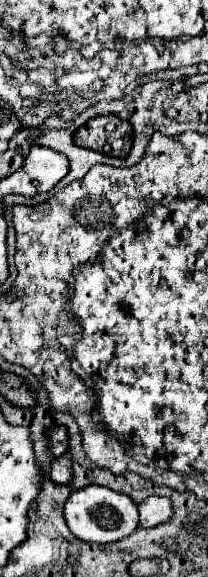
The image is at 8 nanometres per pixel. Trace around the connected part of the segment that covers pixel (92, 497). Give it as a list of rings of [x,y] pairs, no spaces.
[[[97,484],[85,486],[81,490],[73,490],[65,502],[63,516],[75,538],[79,538],[83,542],[95,542],[95,544],[117,542],[117,540],[133,534],[139,526],[137,504],[127,494],[113,492],[113,490],[109,490],[105,486],[97,486]]]

